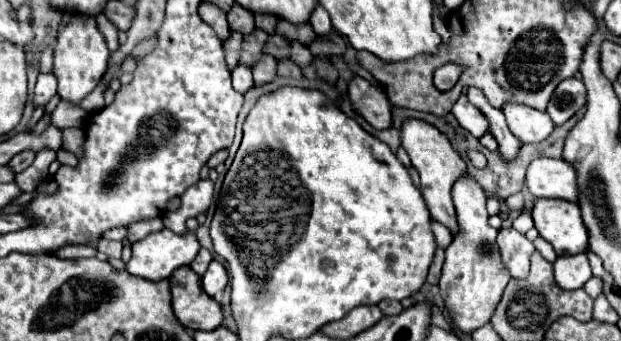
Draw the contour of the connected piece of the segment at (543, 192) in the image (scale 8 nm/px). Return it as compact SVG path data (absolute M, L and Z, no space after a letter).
M536 158L528 166L526 184L536 198L562 198L576 202L578 172L564 158Z

